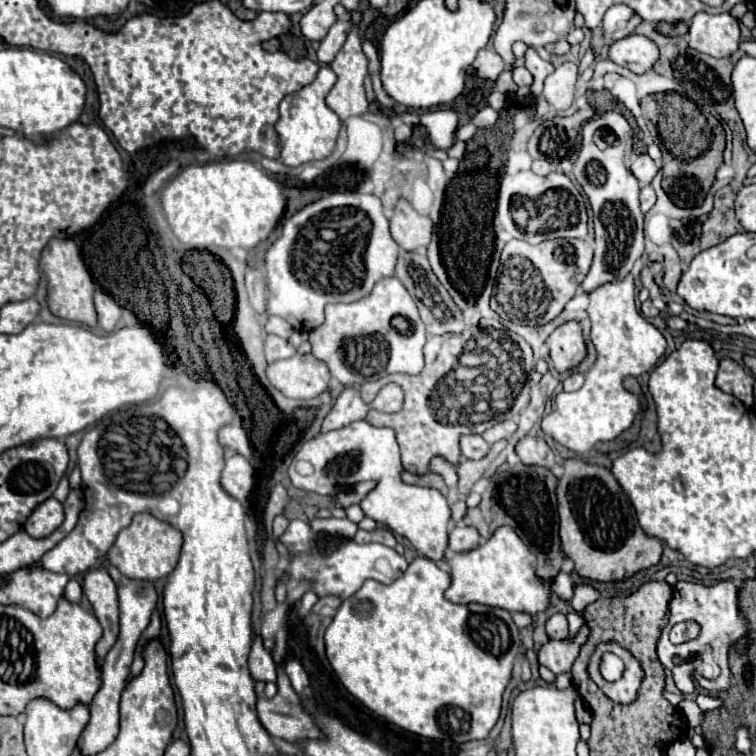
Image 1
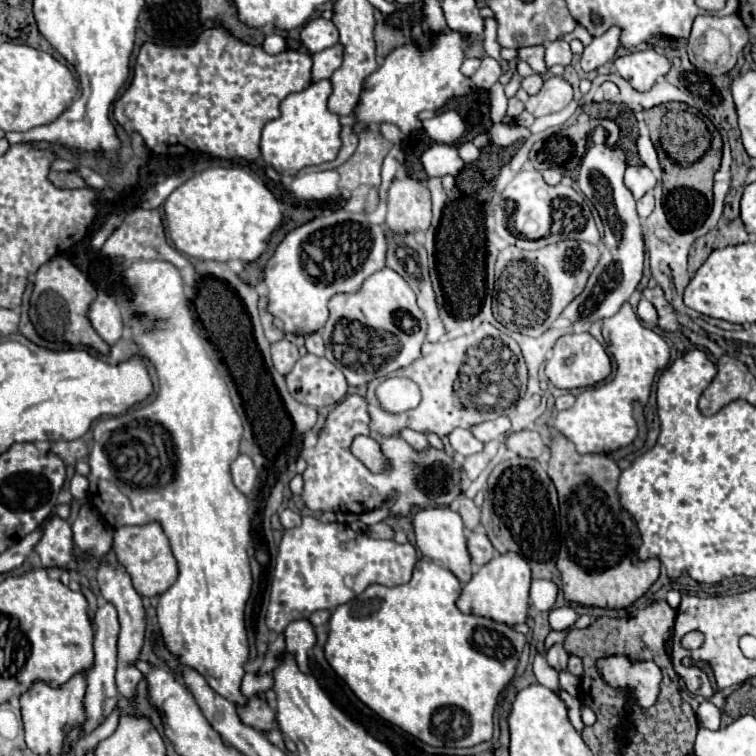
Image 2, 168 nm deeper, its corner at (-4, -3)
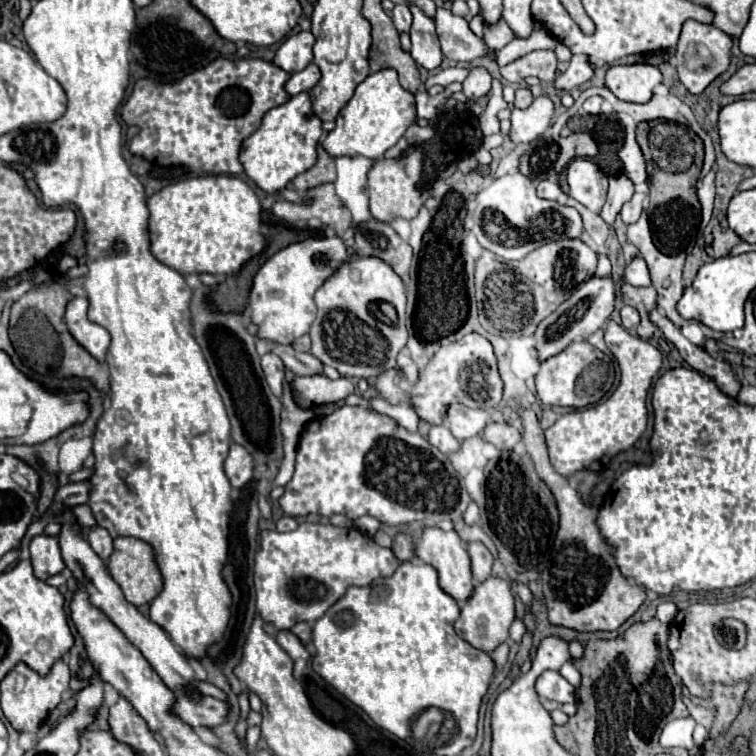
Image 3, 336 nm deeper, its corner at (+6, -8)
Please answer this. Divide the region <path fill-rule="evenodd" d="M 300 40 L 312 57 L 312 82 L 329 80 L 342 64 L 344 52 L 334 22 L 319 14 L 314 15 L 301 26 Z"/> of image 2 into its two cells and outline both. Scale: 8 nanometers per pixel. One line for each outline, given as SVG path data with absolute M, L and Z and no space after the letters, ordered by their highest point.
M316 14L301 26L300 40L309 54L319 53L339 43L339 31L333 21Z
M336 43L328 49L323 49L319 53L311 54L312 65L312 82L323 79L330 79L334 71L340 67L343 61L344 47L341 43Z

